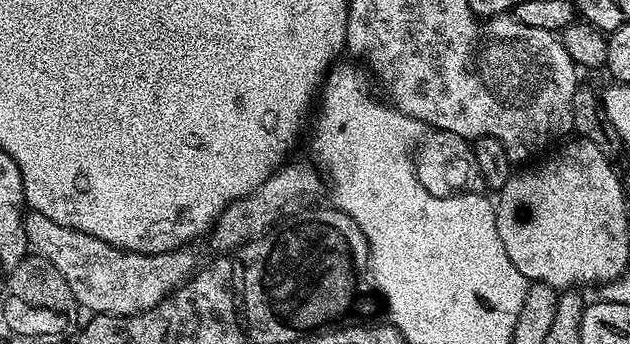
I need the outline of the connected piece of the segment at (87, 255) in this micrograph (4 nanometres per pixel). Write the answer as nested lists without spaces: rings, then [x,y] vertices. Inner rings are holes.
[[[28,209],[23,215],[27,245],[38,257],[49,260],[61,276],[65,276],[65,284],[69,284],[69,292],[73,292],[75,301],[84,311],[96,314],[140,314],[165,300],[179,286],[182,286],[192,274],[196,273],[195,254],[191,248],[172,250],[169,254],[138,254],[132,250],[122,250],[113,244],[105,244],[105,240],[97,240],[97,236],[89,236],[89,232],[81,232],[73,228],[65,228],[65,224],[57,224],[57,220],[49,220],[49,216],[41,216],[41,212]]]

